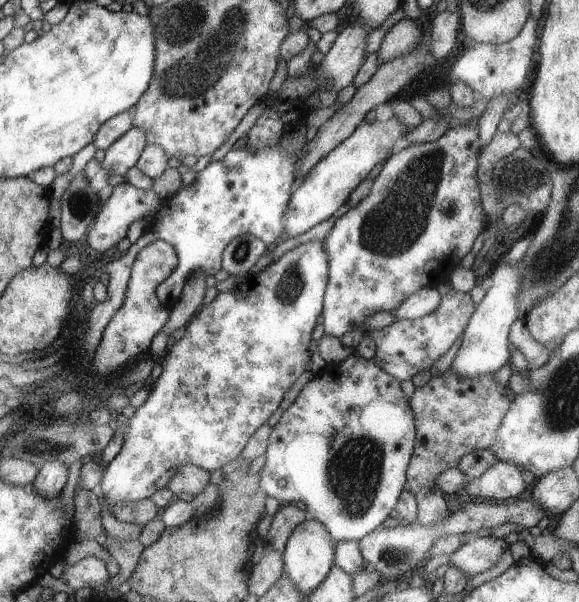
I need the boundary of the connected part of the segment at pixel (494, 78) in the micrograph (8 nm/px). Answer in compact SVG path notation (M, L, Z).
M529 16L526 26L520 31L515 39L509 40L501 45L492 43L468 44L465 50L458 56L455 65L450 68L448 83L462 81L470 85L479 99L489 101L491 98L514 92L520 93L520 86L524 84L528 69L532 64L534 46L536 46L536 30L538 30L538 19Z

